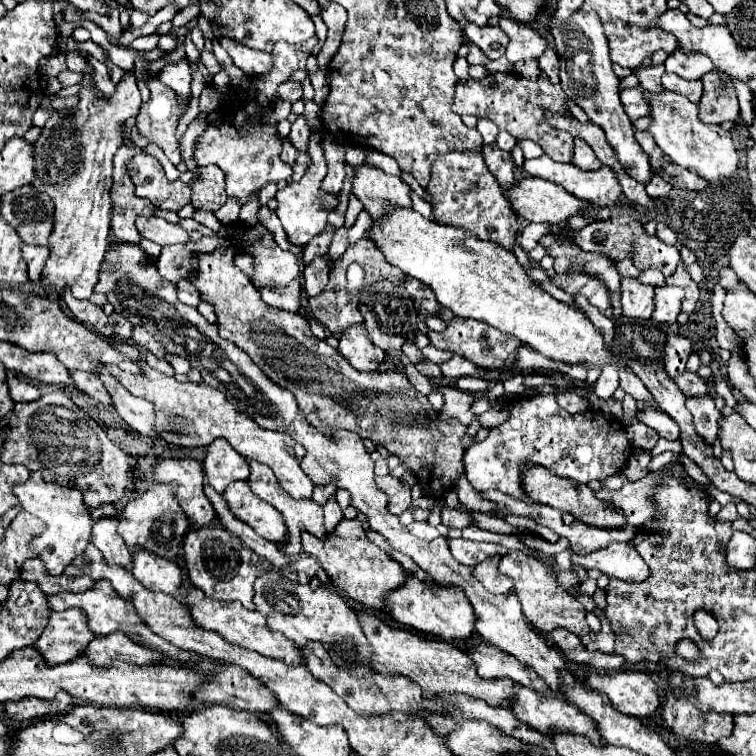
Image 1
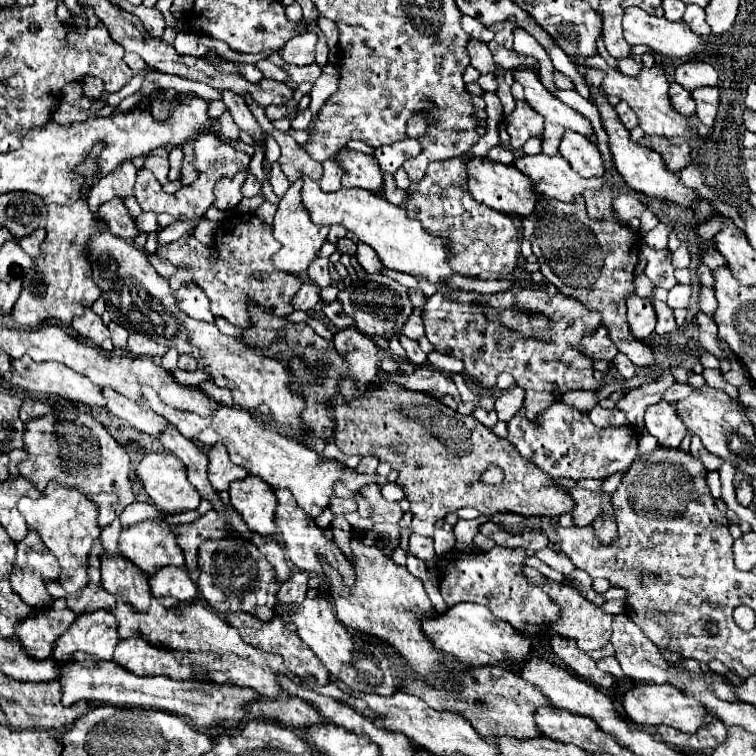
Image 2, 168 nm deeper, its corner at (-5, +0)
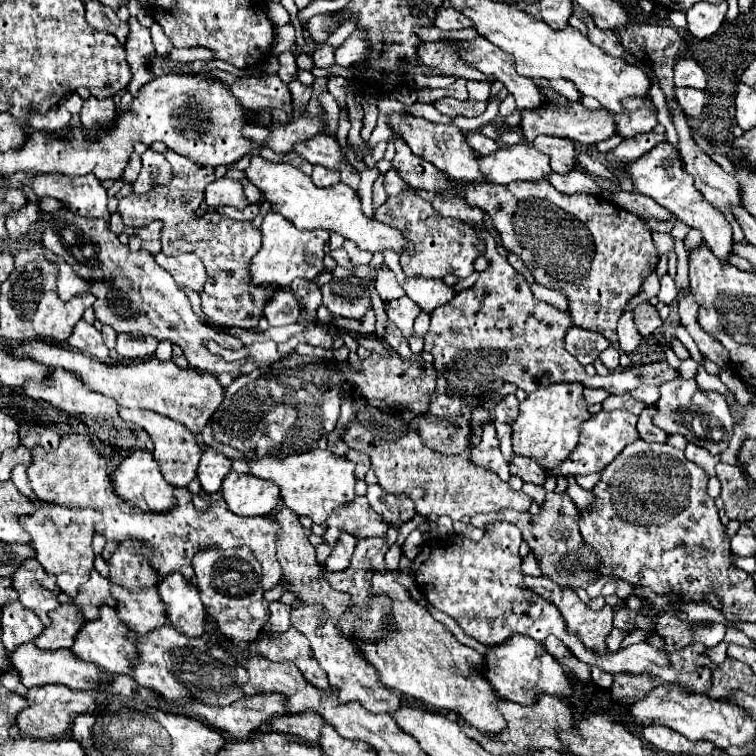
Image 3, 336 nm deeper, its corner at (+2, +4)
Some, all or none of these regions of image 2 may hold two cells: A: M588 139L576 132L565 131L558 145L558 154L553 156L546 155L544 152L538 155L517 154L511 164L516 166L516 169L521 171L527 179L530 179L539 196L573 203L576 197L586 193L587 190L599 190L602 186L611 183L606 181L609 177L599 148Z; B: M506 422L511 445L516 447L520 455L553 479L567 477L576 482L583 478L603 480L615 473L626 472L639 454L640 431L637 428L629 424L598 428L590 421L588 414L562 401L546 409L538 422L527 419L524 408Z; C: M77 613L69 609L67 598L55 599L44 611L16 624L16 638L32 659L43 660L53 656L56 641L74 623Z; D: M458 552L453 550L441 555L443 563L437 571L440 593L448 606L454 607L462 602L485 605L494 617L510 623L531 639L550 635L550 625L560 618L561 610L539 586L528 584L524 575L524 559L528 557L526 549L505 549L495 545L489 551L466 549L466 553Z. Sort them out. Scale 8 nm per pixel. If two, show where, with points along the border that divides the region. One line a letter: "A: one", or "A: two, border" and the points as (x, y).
A: two, border (558, 154), (581, 176), (606, 175)
B: one
C: one
D: one

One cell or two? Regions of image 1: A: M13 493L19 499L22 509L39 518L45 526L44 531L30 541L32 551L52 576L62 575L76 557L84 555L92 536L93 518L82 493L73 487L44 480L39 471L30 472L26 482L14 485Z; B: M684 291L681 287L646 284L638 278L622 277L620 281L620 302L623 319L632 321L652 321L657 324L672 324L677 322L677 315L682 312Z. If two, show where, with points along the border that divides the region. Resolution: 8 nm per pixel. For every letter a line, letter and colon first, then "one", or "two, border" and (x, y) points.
A: one
B: two, border (654, 287), (654, 307), (649, 318), (650, 320)

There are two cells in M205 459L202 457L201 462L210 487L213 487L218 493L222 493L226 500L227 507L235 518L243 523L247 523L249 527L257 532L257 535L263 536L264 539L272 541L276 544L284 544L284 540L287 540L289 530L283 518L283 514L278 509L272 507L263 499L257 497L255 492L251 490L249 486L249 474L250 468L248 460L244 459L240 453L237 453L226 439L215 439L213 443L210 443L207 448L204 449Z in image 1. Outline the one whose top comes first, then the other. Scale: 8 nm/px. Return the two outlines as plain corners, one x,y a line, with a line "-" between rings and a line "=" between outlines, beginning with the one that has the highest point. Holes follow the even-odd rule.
215,439
204,449
205,459
201,462
210,487
218,493
226,491
227,486
235,480
249,480
250,468
248,460
237,453
226,439
=
235,480
227,486
223,497
235,518
257,532
257,535
276,544
284,544
289,530
278,509
257,497
248,480

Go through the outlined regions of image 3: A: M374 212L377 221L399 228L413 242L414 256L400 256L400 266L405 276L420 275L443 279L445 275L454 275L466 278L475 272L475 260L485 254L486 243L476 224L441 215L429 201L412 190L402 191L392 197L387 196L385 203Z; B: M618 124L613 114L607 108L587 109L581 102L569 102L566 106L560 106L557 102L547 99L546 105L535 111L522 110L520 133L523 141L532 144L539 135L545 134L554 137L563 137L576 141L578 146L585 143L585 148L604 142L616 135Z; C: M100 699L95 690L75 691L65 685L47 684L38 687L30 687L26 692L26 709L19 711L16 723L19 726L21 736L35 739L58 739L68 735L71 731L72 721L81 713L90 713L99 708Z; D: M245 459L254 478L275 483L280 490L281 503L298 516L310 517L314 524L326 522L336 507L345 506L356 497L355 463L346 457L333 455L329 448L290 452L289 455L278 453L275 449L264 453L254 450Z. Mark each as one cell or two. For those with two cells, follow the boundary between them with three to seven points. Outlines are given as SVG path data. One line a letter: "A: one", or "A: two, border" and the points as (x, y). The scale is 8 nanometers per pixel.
A: one
B: one
C: one
D: one

